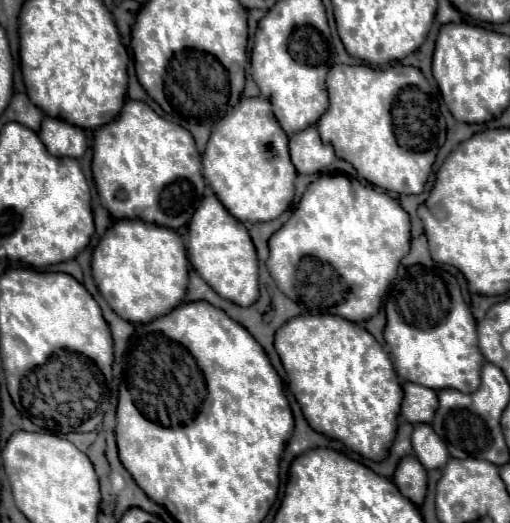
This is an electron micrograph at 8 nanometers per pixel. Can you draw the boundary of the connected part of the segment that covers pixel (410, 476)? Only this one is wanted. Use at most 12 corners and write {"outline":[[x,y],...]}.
{"outline":[[403,457],[393,481],[409,501],[423,503],[427,471]]}

